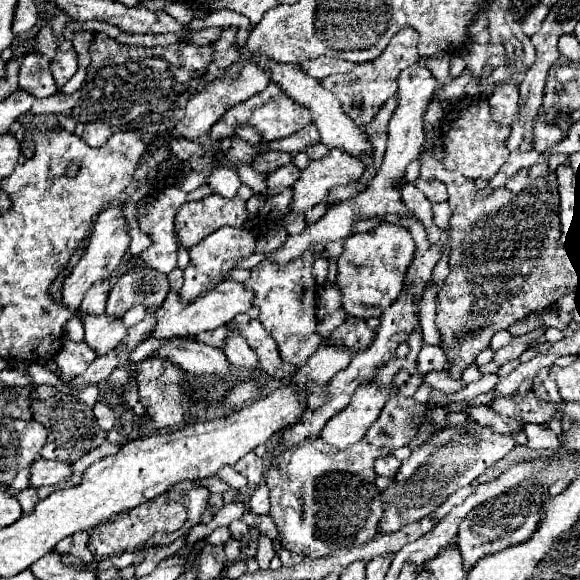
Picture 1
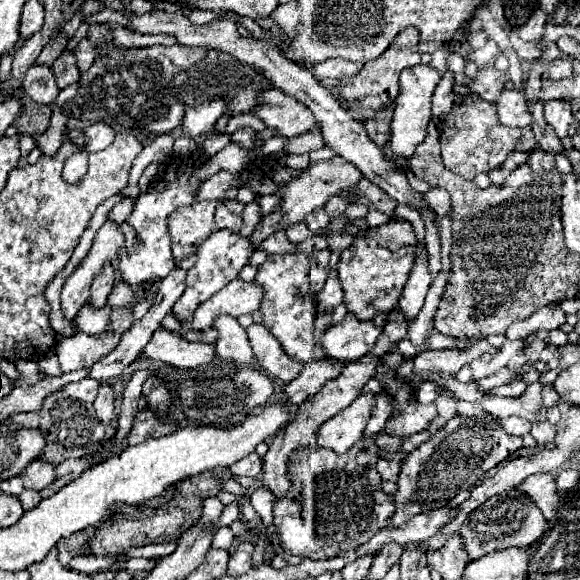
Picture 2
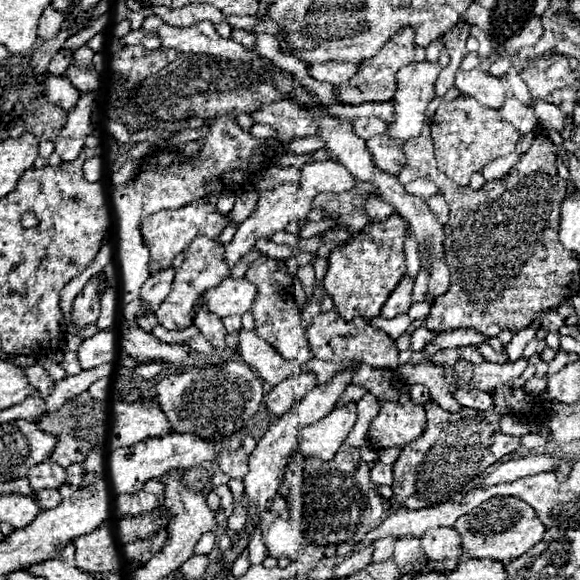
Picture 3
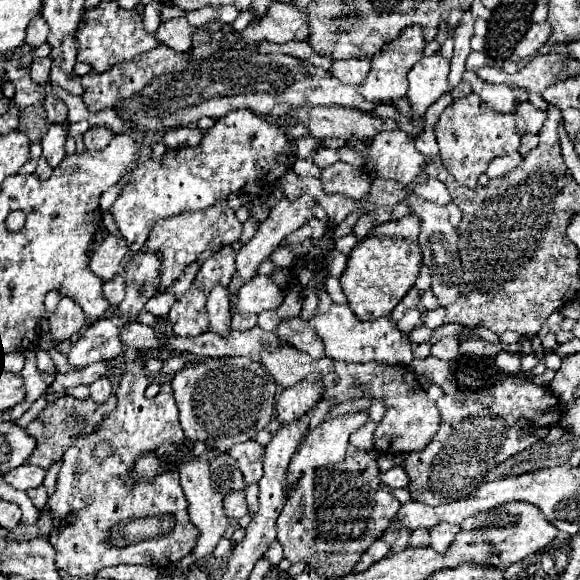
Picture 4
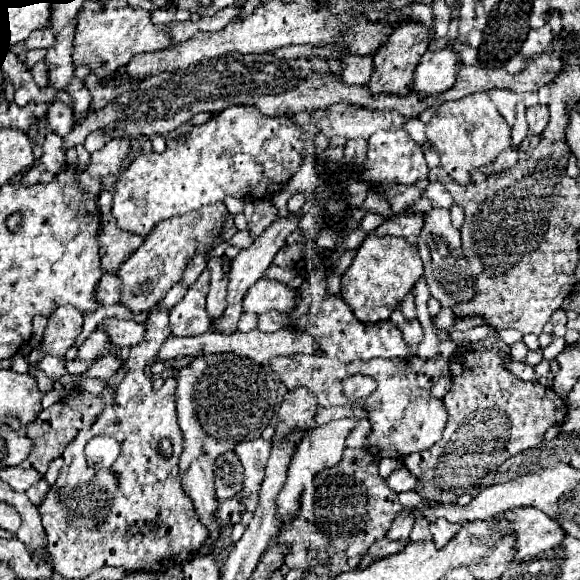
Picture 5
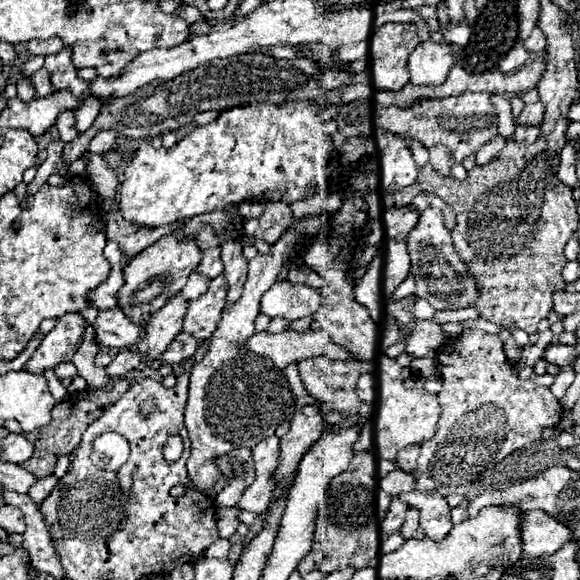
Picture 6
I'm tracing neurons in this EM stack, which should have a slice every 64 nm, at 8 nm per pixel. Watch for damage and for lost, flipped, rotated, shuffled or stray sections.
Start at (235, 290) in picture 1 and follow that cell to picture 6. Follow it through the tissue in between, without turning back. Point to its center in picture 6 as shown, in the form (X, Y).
(289, 301)

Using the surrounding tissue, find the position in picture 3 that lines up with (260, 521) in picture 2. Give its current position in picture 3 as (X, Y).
(244, 522)

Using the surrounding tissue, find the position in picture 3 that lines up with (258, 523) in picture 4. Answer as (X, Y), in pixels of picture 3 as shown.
(242, 524)

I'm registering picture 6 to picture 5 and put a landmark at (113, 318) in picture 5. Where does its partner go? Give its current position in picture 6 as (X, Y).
(121, 318)

